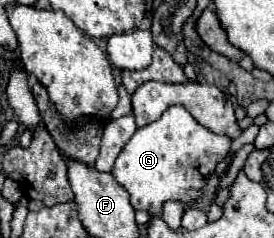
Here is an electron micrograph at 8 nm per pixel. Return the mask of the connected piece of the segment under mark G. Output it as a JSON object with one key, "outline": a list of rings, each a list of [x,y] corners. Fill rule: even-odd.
{"outline":[[[183,106],[167,108],[159,120],[137,128],[133,138],[125,144],[115,160],[113,176],[131,196],[135,210],[147,210],[161,216],[161,206],[167,200],[181,200],[185,204],[197,200],[217,162],[227,156],[231,140],[213,134],[199,126]]]}

